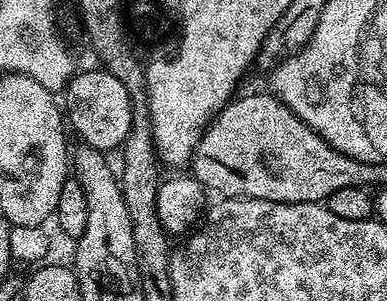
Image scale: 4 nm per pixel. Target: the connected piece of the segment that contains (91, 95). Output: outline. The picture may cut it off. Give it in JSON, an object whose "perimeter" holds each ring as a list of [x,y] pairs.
{"perimeter":[[[103,70],[95,71],[77,71],[73,75],[62,93],[62,108],[71,131],[73,128],[84,139],[81,141],[87,147],[108,154],[111,153],[111,148],[119,149],[124,143],[126,134],[130,130],[132,103],[126,94],[126,86],[122,86],[122,82],[114,78],[114,74]]]}

